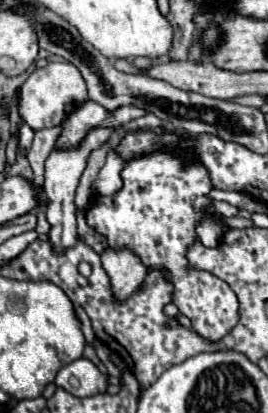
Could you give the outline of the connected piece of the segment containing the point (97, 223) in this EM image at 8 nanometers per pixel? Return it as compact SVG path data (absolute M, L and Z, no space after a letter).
M159 149L159 153L145 153L143 157L135 157L135 161L125 161L121 169L121 179L123 187L117 193L109 197L91 197L93 205L85 215L87 225L101 233L111 249L129 249L143 261L149 271L163 269L167 283L173 285L171 301L177 305L179 313L191 321L191 331L211 343L221 341L239 323L237 295L223 279L201 269L191 269L191 265L187 265L187 245L193 245L199 239L197 225L203 219L215 219L225 233L229 231L223 217L209 209L213 203L213 199L209 199L209 191L213 191L213 185L211 177L207 177L207 169L203 169L203 165L191 165L191 161L183 161L179 153L163 153L163 149Z

